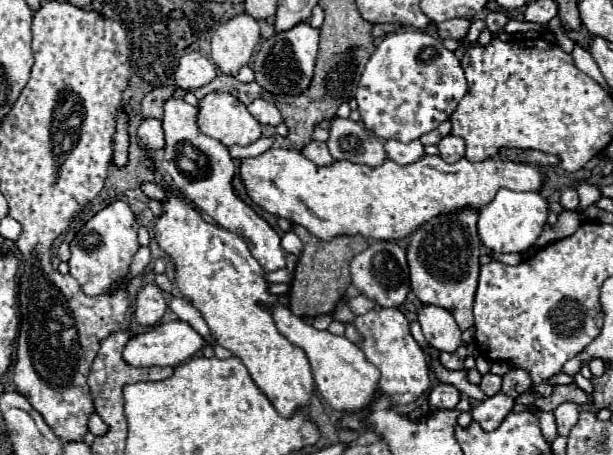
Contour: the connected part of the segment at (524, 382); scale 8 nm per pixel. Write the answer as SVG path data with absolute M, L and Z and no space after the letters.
M511 369L505 377L503 377L503 393L509 397L519 397L521 393L525 393L531 387L531 379L527 377L527 371L515 371Z

